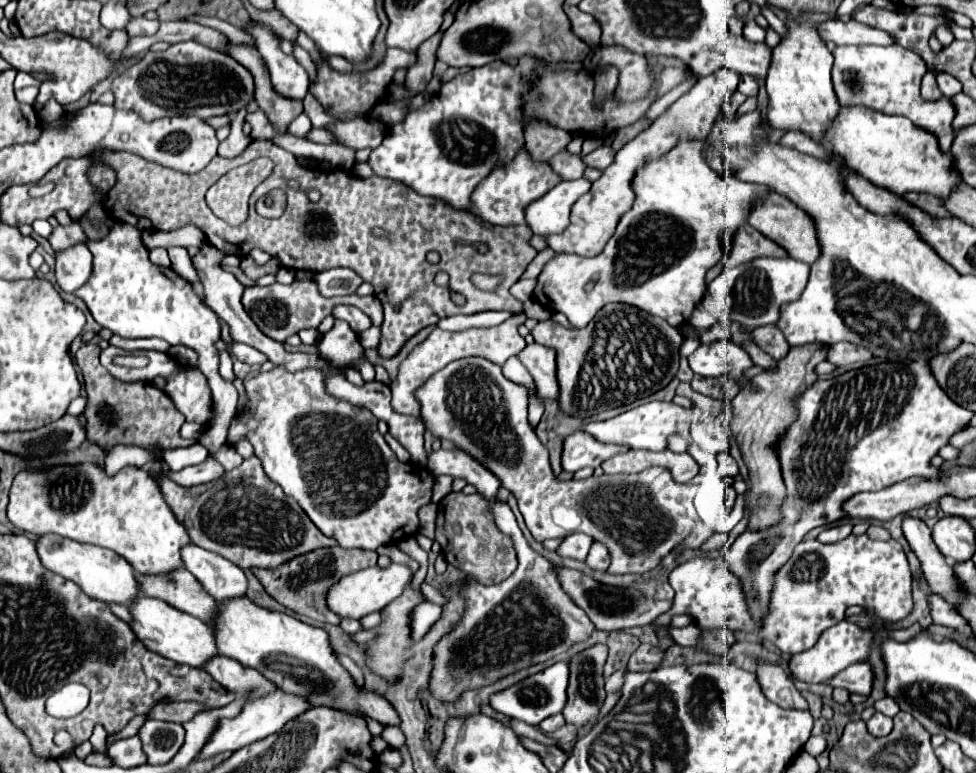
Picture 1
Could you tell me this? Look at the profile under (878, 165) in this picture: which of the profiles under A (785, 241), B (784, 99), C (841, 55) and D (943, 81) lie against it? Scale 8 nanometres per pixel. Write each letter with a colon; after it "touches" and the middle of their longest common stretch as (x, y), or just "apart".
A: apart
B: touches (831, 125)
C: touches (904, 118)
D: apart

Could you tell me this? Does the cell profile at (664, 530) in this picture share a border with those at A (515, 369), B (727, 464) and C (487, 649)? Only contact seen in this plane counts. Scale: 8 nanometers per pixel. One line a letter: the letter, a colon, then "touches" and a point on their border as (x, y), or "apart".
A: touches (514, 381)
B: apart
C: touches (479, 463)

